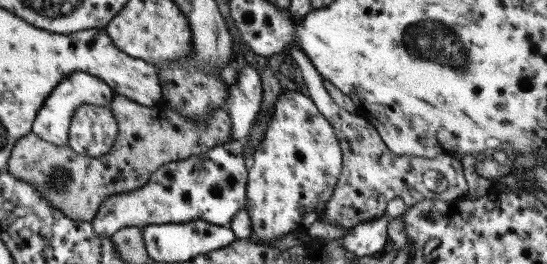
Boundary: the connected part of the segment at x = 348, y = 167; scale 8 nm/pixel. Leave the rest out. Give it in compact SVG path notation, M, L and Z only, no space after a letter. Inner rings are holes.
M291 42L291 46L287 46L285 53L288 53L295 60L301 72L303 84L307 88L307 96L323 115L323 118L331 125L341 150L340 174L330 198L325 202L325 209L323 209L323 215L320 217L322 222L335 224L343 232L347 232L361 222L368 222L383 215L386 204L393 198L401 198L407 207L411 207L411 205L427 198L451 201L466 196L468 188L462 174L460 161L450 156L422 158L421 156L397 156L393 154L383 144L377 129L371 123L357 114L349 114L331 101L329 93L323 86L322 76L317 74L311 60L301 52L301 48L297 48ZM429 170L437 171L447 182L445 190L440 195L429 192L422 184L422 176Z

